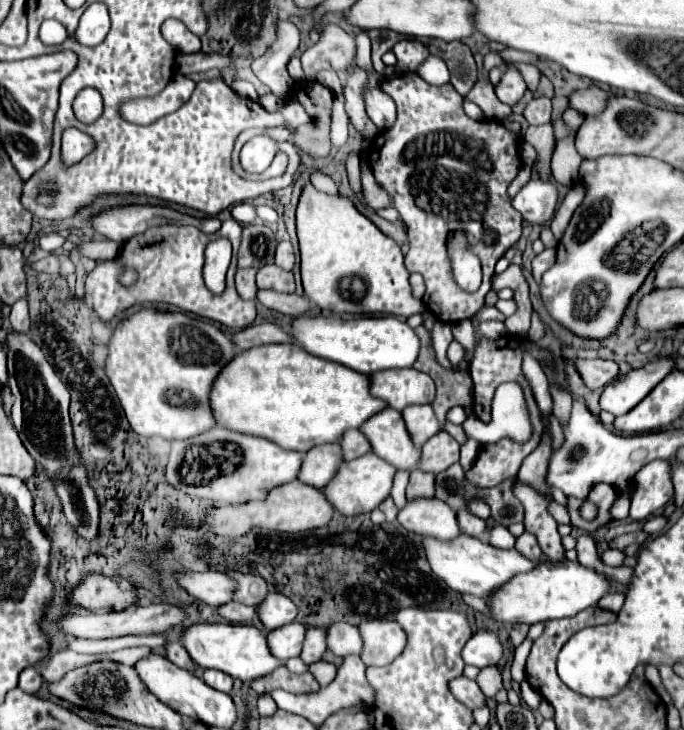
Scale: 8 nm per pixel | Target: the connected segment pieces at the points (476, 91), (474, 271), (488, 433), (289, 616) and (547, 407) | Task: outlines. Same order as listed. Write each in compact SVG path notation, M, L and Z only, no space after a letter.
M478 81L470 89L470 93L466 95L466 99L472 101L472 103L476 103L484 111L486 119L498 119L498 121L502 121L502 119L506 119L512 113L512 109L508 105L500 103L500 99L494 93L494 85L490 81Z
M462 233L452 235L450 255L452 255L452 269L454 269L456 283L462 285L462 289L468 293L478 291L480 281L482 281L480 261L472 251L468 251L468 243Z
M470 415L464 423L462 423L462 427L464 427L464 431L466 431L466 435L470 437L470 439L476 439L478 443L496 443L500 437L496 437L496 433L494 433L494 425L492 423L482 423L480 419L476 419L474 415Z
M268 591L268 595L256 605L256 611L258 611L258 619L262 621L262 625L268 631L272 631L272 629L292 623L298 613L298 607L286 595Z
M524 355L524 375L530 384L536 403L544 415L544 419L550 421L552 417L553 400L549 391L548 378L540 363L532 355Z

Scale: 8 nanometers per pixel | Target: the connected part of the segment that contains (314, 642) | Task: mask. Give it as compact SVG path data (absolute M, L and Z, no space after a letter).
M308 627L306 629L306 639L304 639L304 647L300 653L300 659L304 663L314 663L320 661L324 657L326 651L326 639L324 639L324 629L318 627Z

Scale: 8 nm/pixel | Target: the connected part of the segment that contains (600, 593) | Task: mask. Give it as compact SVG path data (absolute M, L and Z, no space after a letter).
M558 561L558 563L540 563L540 567L534 567L528 573L516 575L516 579L510 579L492 599L486 601L492 619L500 623L540 623L548 619L562 619L572 617L578 611L584 611L586 607L592 607L608 593L608 579L582 567L578 561Z

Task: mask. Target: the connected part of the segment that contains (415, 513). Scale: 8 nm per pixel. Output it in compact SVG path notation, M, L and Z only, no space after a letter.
M408 499L406 505L398 511L398 523L418 535L436 537L442 541L454 539L460 535L456 521L456 511L452 511L440 499Z

